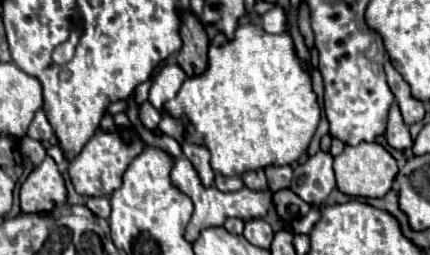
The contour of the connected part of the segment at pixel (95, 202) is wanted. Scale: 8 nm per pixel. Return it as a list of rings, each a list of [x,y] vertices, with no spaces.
[[[85,198],[85,206],[99,218],[109,218],[111,214],[111,204],[107,198]]]

